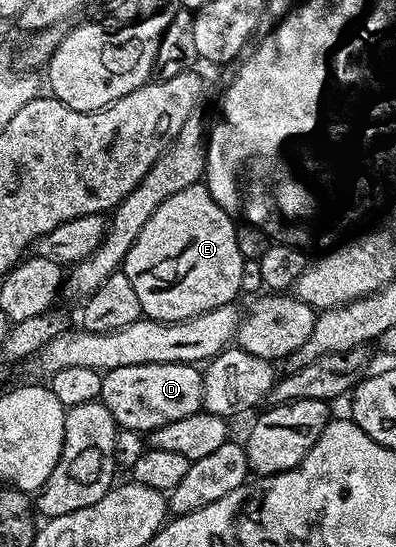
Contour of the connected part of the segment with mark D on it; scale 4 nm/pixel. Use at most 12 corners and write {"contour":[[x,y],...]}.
{"contour":[[188,362],[107,370],[99,401],[148,432],[202,410]]}

